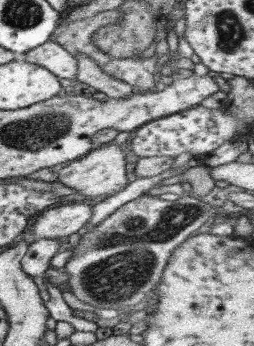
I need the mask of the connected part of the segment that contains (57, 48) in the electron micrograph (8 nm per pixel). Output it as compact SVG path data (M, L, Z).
M52 39L18 57L22 61L44 67L60 79L72 80L76 76L76 59Z

